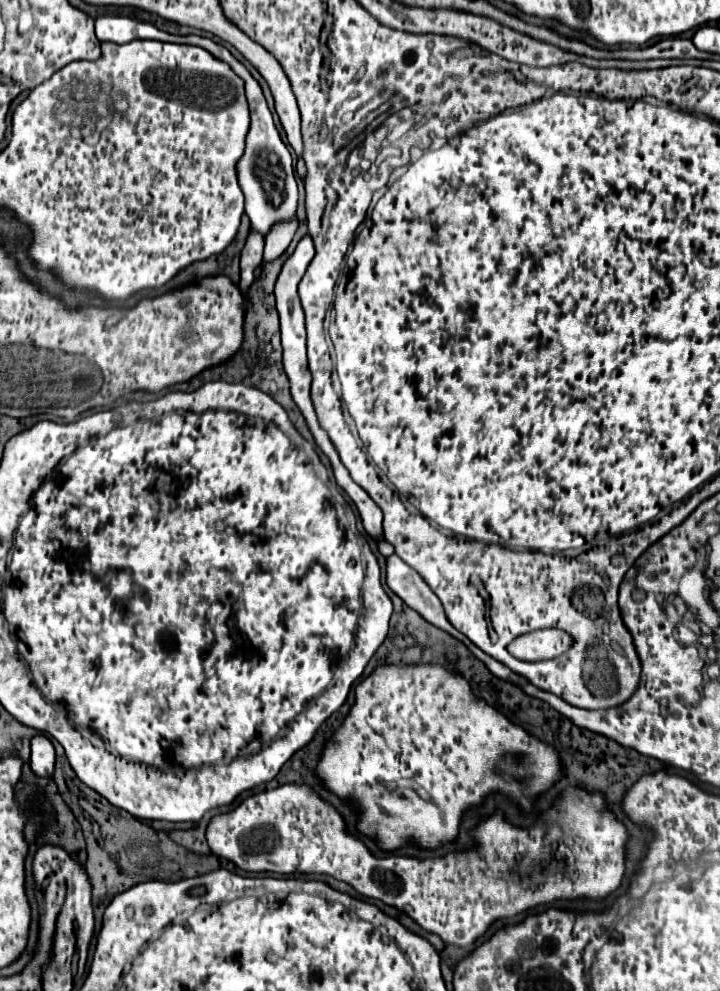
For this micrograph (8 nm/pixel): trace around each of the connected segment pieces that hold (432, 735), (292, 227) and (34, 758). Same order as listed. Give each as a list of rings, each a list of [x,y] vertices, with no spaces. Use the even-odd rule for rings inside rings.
[[[425,664],[425,666],[413,666],[413,668],[401,668],[401,666],[379,666],[373,670],[371,676],[367,676],[357,688],[355,688],[355,706],[351,708],[349,716],[345,718],[343,726],[337,730],[337,734],[333,736],[333,742],[327,746],[327,750],[323,752],[323,758],[317,766],[317,774],[323,778],[325,786],[329,790],[333,790],[335,794],[339,794],[341,798],[353,798],[359,806],[361,806],[361,820],[359,820],[359,830],[363,834],[375,836],[381,844],[383,850],[395,850],[401,848],[405,842],[415,842],[421,848],[437,848],[447,840],[453,840],[457,836],[459,830],[459,822],[461,822],[461,814],[469,808],[469,806],[477,806],[481,804],[483,796],[487,796],[489,792],[503,792],[509,794],[521,808],[531,810],[533,798],[551,788],[555,780],[559,780],[561,776],[561,764],[559,764],[559,756],[557,752],[539,742],[537,738],[529,736],[523,728],[511,724],[503,714],[499,714],[497,710],[489,708],[483,700],[475,698],[471,694],[471,688],[467,684],[467,680],[459,678],[457,674],[445,670],[445,668],[437,668],[435,664]],[[507,754],[517,754],[521,756],[521,760],[505,760]]]
[[[293,220],[293,224],[285,224],[285,228],[275,228],[269,238],[265,238],[265,252],[263,252],[263,262],[273,262],[277,260],[287,246],[291,244],[291,238],[297,230],[297,220]]]
[[[35,736],[31,740],[31,770],[35,776],[51,778],[55,768],[55,748],[45,736]]]

